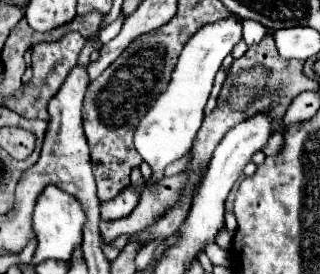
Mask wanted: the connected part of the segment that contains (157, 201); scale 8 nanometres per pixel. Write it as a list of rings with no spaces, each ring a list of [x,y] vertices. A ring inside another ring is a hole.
[[[178,173],[174,177],[164,177],[160,183],[152,189],[146,189],[142,193],[142,199],[138,207],[118,221],[100,221],[100,235],[106,245],[110,245],[116,237],[122,233],[140,233],[146,229],[154,219],[158,219],[166,209],[170,209],[174,203],[178,203],[178,195],[182,191],[182,183],[186,181],[184,173]]]

